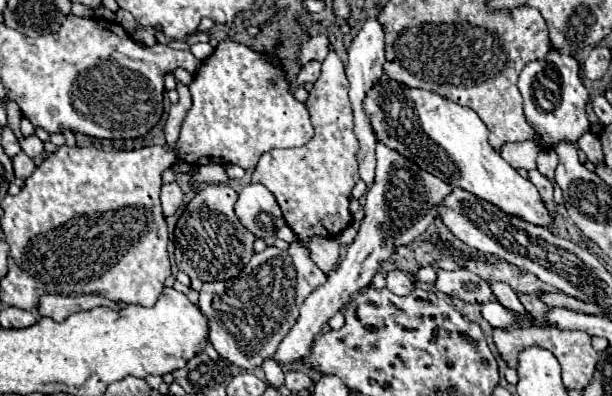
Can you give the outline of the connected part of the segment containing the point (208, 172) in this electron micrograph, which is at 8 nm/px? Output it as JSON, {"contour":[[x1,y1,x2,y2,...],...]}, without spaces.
{"contour":[[200,166,200,170,196,174,192,174,190,184,196,188,200,182,204,184,220,184,220,182,228,182,230,178,224,172,224,166]]}

